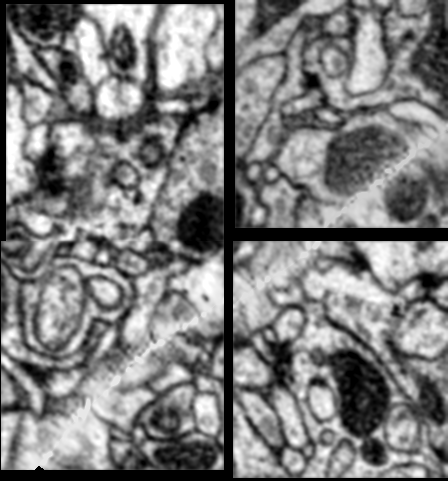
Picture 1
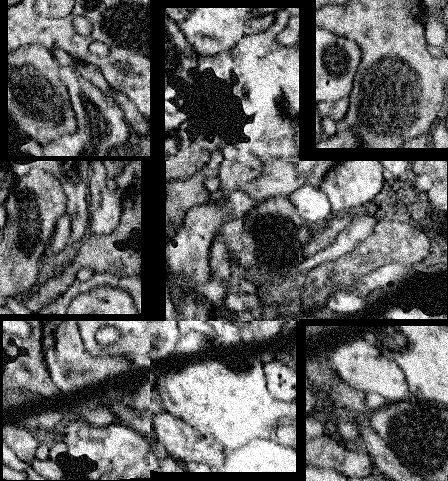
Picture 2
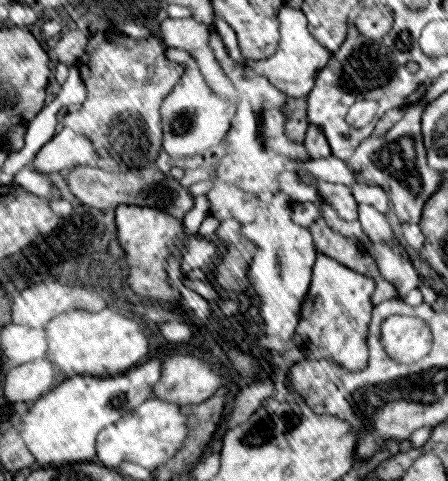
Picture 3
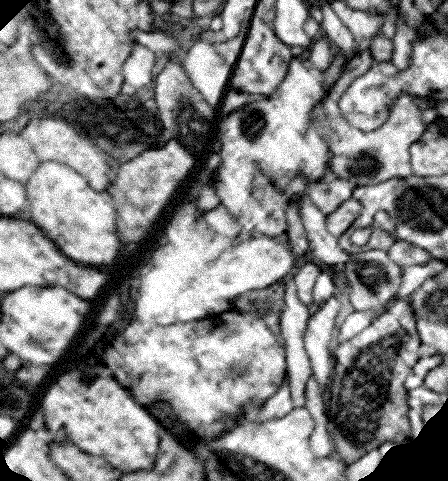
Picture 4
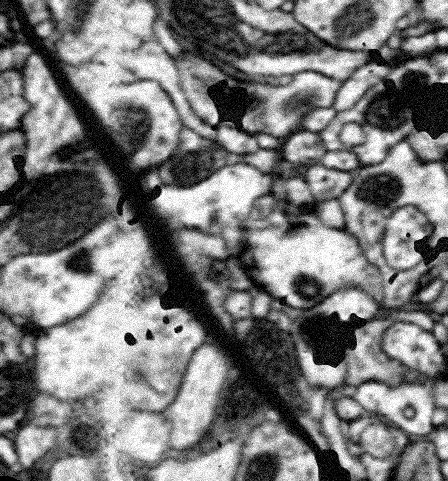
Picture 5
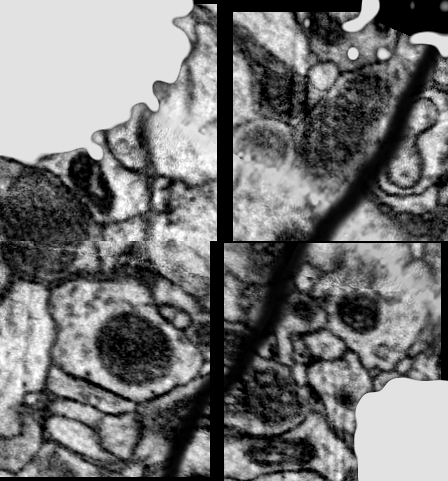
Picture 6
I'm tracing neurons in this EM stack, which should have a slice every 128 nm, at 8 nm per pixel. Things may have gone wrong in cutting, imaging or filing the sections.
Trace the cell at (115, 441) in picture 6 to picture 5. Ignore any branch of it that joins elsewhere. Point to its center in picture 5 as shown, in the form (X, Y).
(151, 61)

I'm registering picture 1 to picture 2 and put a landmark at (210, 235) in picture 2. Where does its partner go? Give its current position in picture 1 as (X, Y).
(181, 281)

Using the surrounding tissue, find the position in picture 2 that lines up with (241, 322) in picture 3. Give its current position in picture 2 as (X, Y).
(275, 298)

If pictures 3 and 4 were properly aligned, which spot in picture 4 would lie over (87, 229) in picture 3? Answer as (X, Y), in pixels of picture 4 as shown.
(141, 129)

